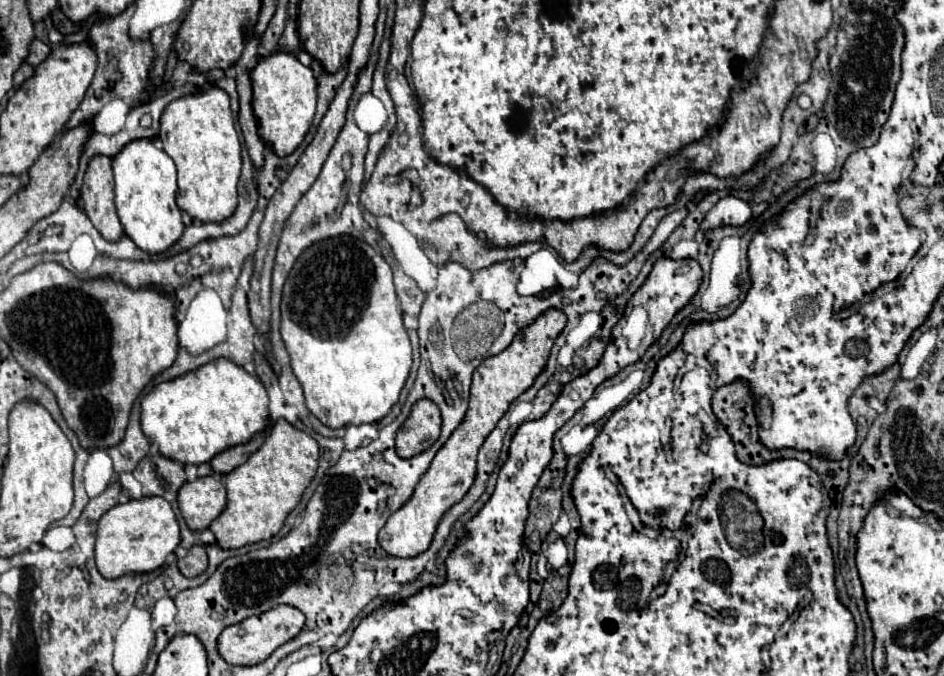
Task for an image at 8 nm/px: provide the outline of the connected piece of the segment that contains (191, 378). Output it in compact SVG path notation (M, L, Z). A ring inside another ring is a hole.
M217 359L213 363L199 367L199 371L191 371L187 375L181 375L179 379L161 383L153 387L153 391L141 401L143 433L151 443L159 445L163 457L175 459L183 465L209 463L217 453L233 445L249 443L257 433L263 433L267 427L269 427L269 395L263 383L229 359Z

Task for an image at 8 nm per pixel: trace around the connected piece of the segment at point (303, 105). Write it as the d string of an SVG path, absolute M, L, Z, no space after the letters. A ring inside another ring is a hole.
M275 51L271 57L265 57L257 63L257 67L251 71L253 81L253 113L259 127L259 137L271 145L275 155L287 157L295 153L295 149L301 145L305 135L309 133L313 115L315 115L315 103L317 103L317 79L311 71L311 67L305 67L299 63L291 53Z

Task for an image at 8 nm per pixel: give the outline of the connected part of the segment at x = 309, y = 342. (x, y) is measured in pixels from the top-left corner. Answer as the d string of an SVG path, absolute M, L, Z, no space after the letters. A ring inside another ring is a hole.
M353 237L327 239L297 259L283 287L281 337L291 355L293 373L305 391L307 409L331 429L381 421L399 401L413 363L391 267L369 243Z

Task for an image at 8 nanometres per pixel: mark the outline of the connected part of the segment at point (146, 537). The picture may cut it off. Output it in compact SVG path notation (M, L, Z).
M143 497L115 505L99 519L95 561L105 579L119 579L123 575L143 575L165 565L167 557L175 553L181 543L181 531L171 505L165 499Z

